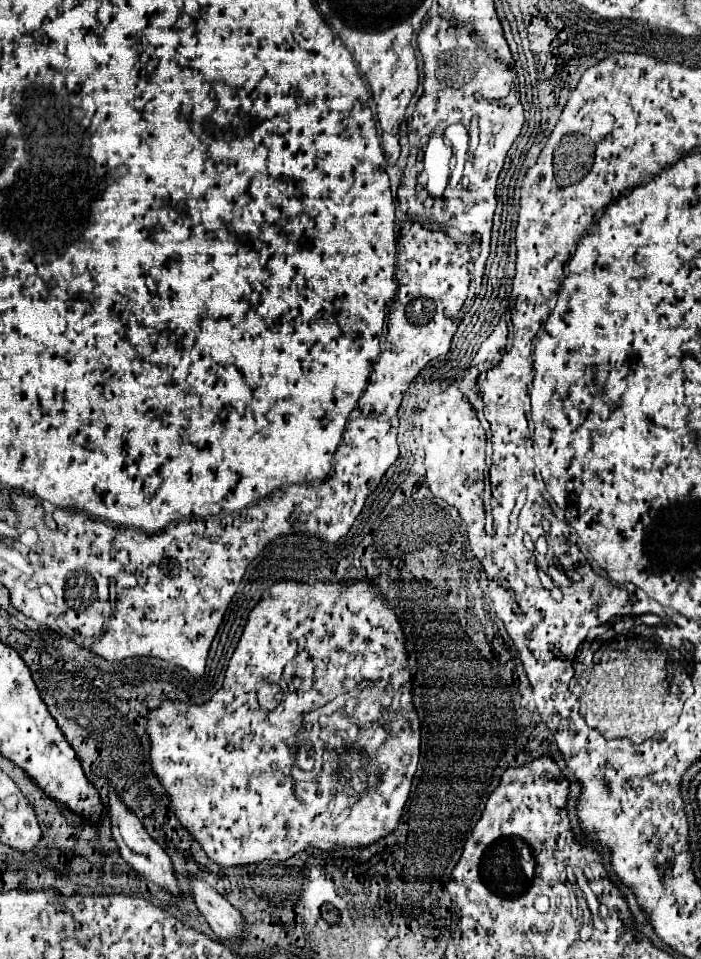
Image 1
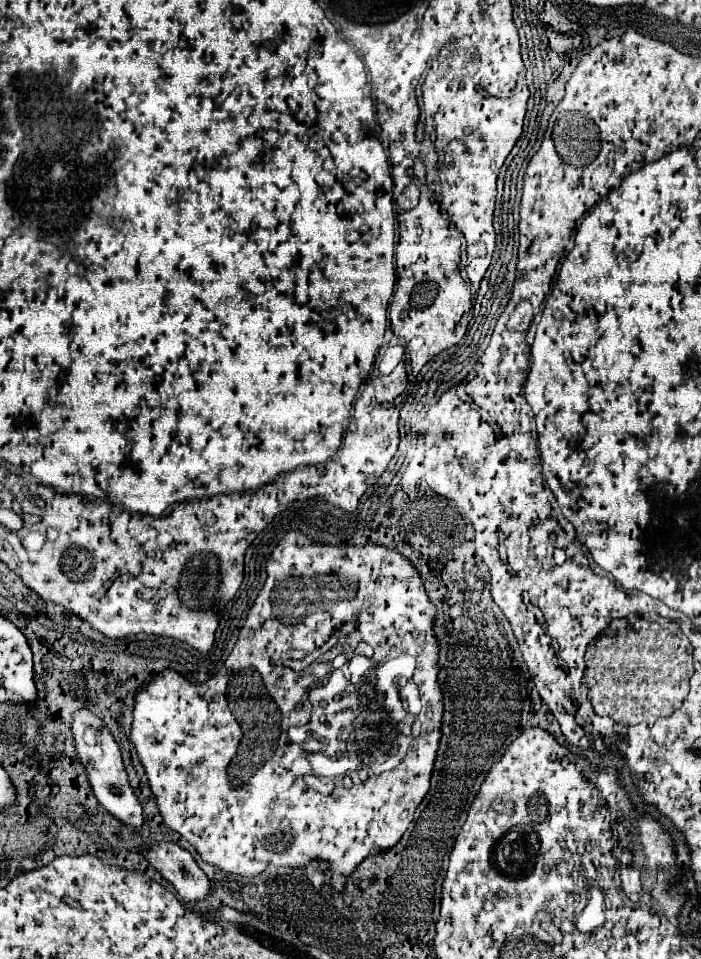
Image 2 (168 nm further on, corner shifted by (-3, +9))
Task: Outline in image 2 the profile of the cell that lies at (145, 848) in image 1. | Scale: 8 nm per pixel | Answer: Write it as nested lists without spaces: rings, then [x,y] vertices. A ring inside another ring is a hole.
[[[80,709],[80,711],[74,715],[72,733],[74,733],[74,739],[76,739],[78,759],[82,761],[82,765],[84,765],[86,771],[90,773],[90,783],[92,783],[92,789],[94,789],[94,793],[96,793],[98,803],[100,803],[112,817],[116,817],[116,819],[122,821],[126,827],[134,829],[134,833],[138,833],[138,831],[142,829],[142,825],[144,825],[142,805],[140,805],[140,801],[136,799],[132,787],[130,787],[130,783],[128,783],[124,765],[122,765],[122,755],[120,755],[120,749],[118,749],[114,737],[112,737],[110,731],[104,727],[104,723],[102,723],[94,713],[90,713],[88,709]]]

